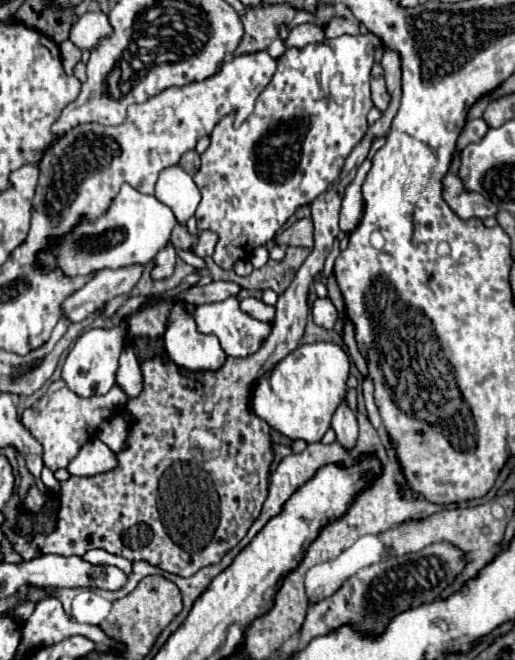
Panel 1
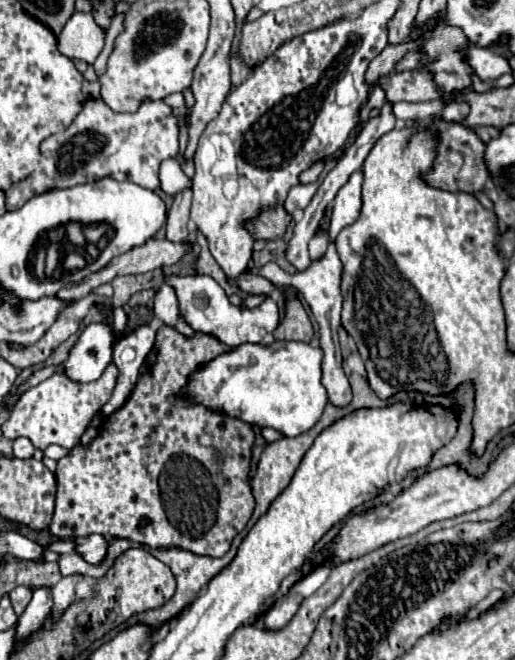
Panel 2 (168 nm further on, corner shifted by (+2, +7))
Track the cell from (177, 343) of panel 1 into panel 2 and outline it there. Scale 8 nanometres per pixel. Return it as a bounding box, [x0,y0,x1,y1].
[154,284,196,336]

